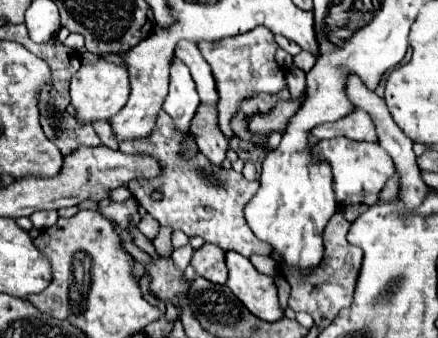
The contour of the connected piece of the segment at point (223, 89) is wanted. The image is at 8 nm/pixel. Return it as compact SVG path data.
M255 28L253 32L215 40L215 42L199 42L197 46L199 46L203 58L209 62L215 82L217 82L219 128L227 138L233 138L235 134L231 130L231 120L239 112L243 100L253 98L261 92L279 94L283 88L287 88L285 70L275 60L275 52L279 46L273 40L273 32L269 32L267 28Z

